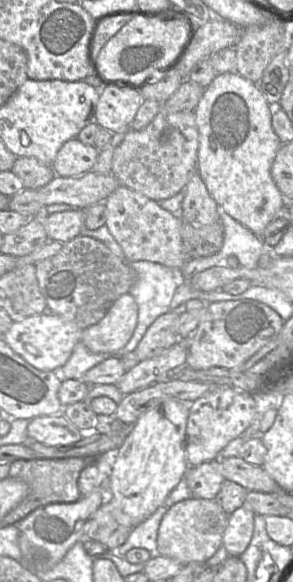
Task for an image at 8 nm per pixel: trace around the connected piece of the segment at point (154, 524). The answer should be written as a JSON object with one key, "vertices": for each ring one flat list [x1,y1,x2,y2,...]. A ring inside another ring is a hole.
{"vertices":[[160,506,149,518,135,526,127,540,118,548,110,551,119,558,125,558,126,553,133,548,143,548,151,553,156,553,158,529,163,516,168,508]]}

